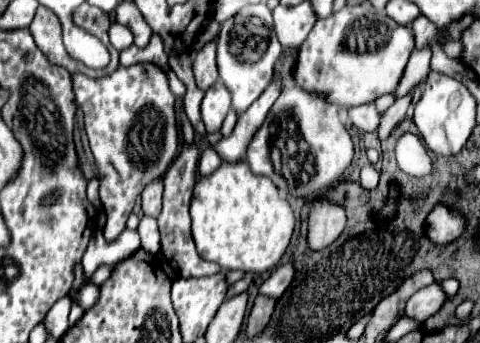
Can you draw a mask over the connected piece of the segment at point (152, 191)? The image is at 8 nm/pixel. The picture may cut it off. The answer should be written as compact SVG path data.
M160 179L146 185L146 189L142 191L142 211L144 211L144 215L158 217L158 213L162 211L162 191L164 191L164 185L162 185Z

